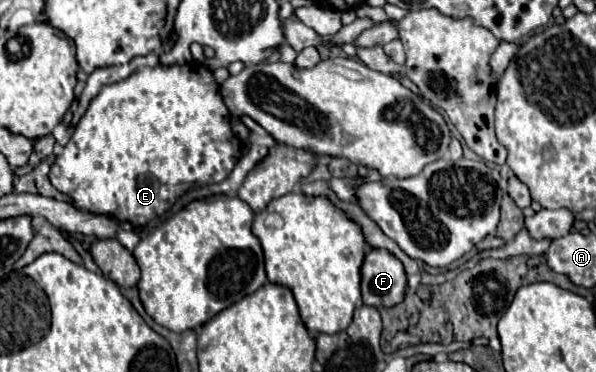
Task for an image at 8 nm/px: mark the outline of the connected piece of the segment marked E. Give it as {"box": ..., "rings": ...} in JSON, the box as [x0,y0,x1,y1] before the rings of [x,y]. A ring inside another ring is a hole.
{"box":[49,63,241,225],"rings":[[[185,63],[185,65],[157,65],[157,67],[139,67],[135,73],[131,73],[127,79],[121,79],[113,85],[103,87],[103,91],[89,103],[85,115],[79,119],[75,133],[71,137],[71,141],[65,145],[63,153],[57,155],[49,179],[53,183],[55,189],[59,189],[61,193],[69,195],[73,199],[73,205],[81,211],[93,213],[93,215],[105,215],[111,217],[115,221],[123,221],[123,223],[133,223],[133,225],[145,225],[147,221],[163,215],[175,197],[179,197],[183,191],[187,191],[193,185],[207,185],[207,183],[219,183],[223,181],[235,167],[235,163],[241,157],[241,141],[239,137],[233,133],[233,129],[229,129],[231,115],[229,109],[223,103],[223,97],[219,93],[219,83],[215,81],[213,73],[203,65],[203,63]]]}

